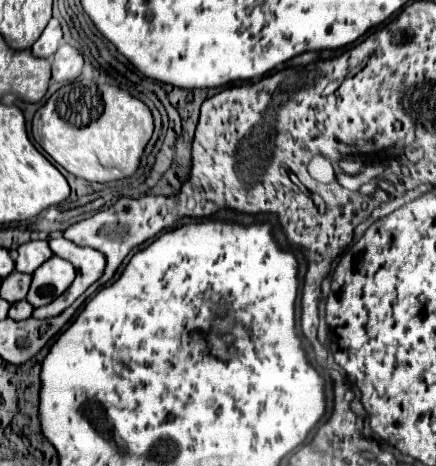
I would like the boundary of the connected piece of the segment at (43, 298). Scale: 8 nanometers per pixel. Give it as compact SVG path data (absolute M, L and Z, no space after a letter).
M52 256L38 272L32 274L32 286L26 300L34 308L50 304L68 290L68 286L74 282L74 276L76 268L68 260Z

